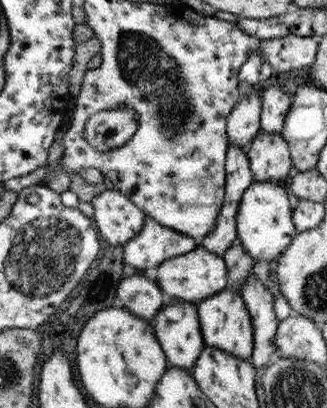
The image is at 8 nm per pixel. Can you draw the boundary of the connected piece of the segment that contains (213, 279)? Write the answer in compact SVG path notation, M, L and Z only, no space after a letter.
M197 245L194 250L184 255L177 255L158 267L156 275L157 284L166 298L186 300L188 303L198 305L203 299L226 289L229 269L223 256L216 255L208 248Z

